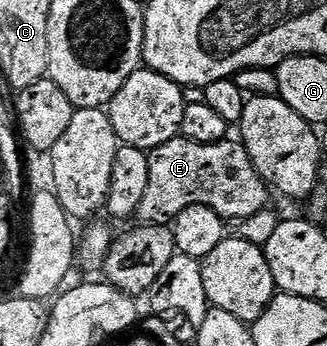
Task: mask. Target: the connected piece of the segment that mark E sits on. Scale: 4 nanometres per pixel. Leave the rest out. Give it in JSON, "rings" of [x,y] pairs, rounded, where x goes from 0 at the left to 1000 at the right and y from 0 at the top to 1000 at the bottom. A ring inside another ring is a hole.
{"rings":[[[547,390],[456,434],[453,540],[440,549],[440,575],[428,575],[419,636],[450,650],[517,653],[550,610],[602,592],[661,610],[661,621],[703,645],[783,624],[823,587],[832,558],[783,494],[752,422],[716,408],[599,413]]]}

